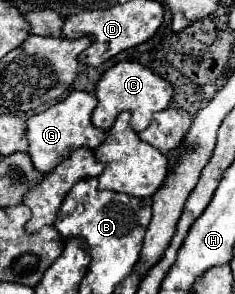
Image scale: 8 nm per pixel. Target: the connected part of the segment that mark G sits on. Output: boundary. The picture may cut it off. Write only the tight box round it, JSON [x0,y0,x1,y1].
[26,91,106,173]

